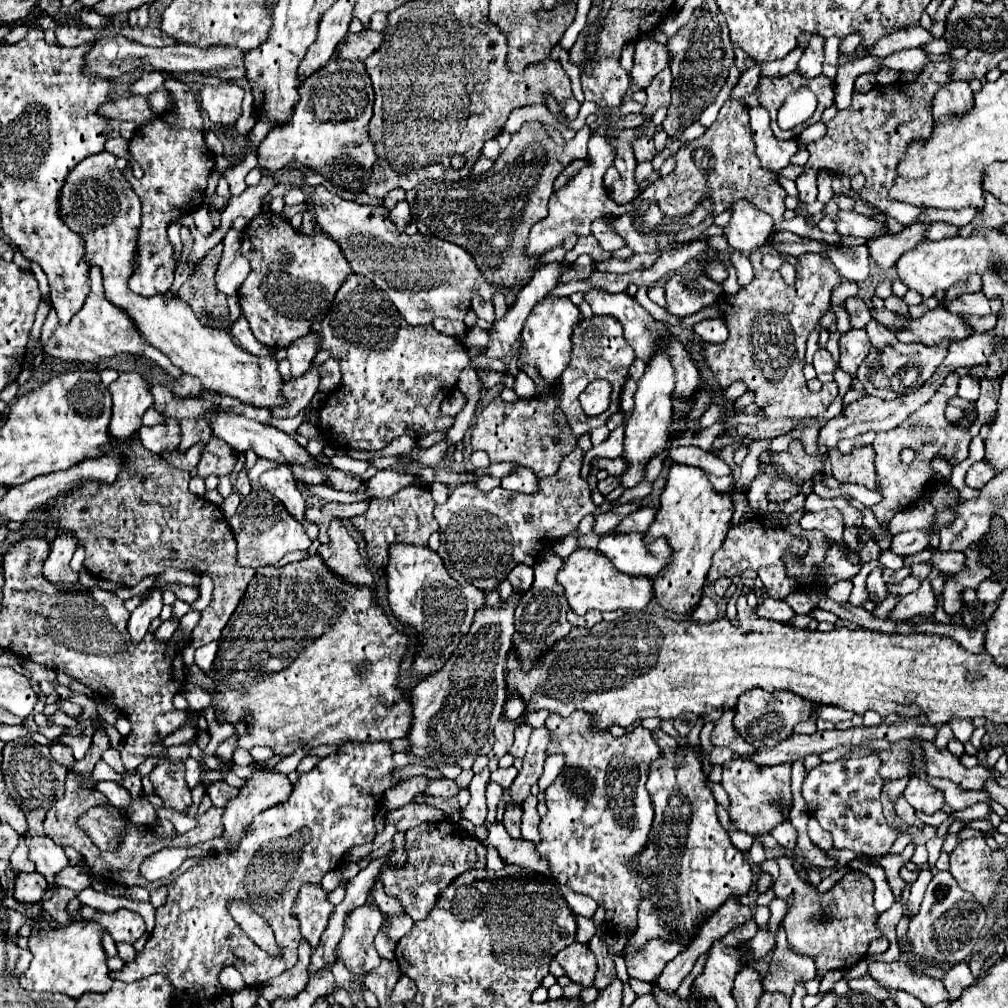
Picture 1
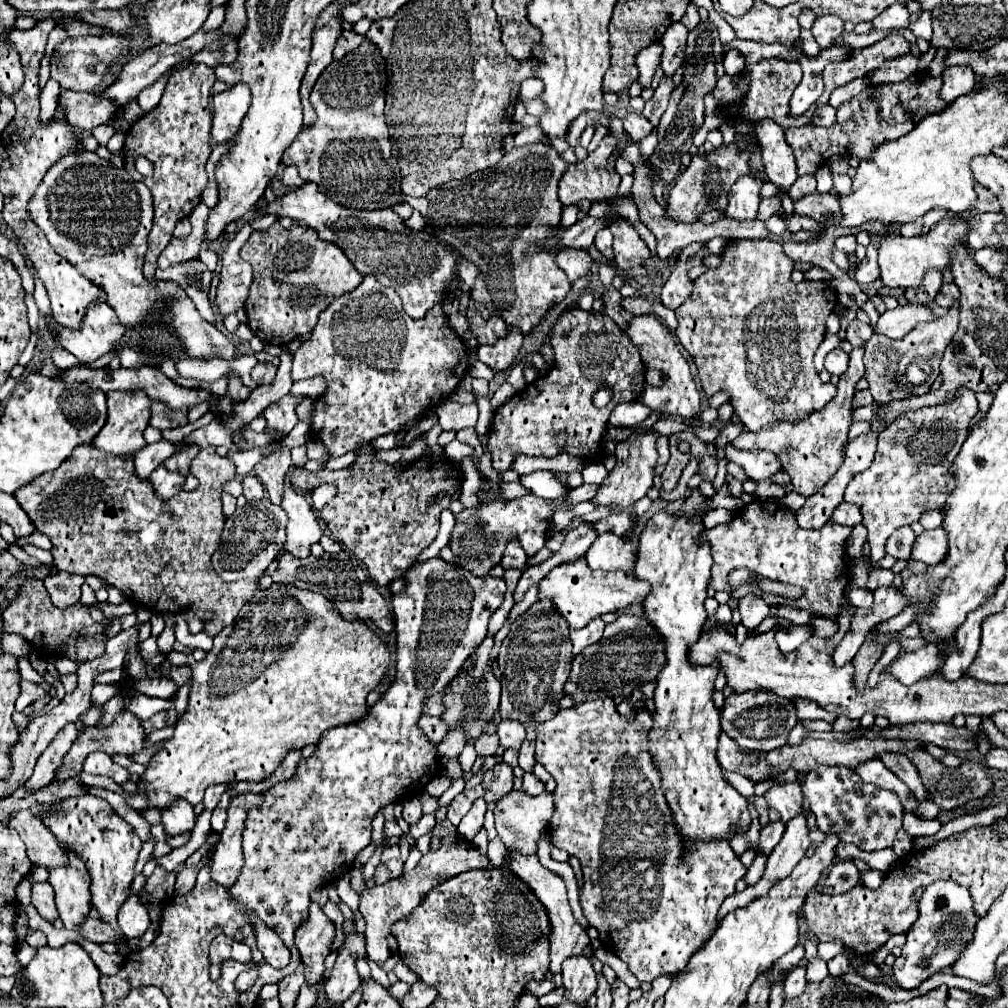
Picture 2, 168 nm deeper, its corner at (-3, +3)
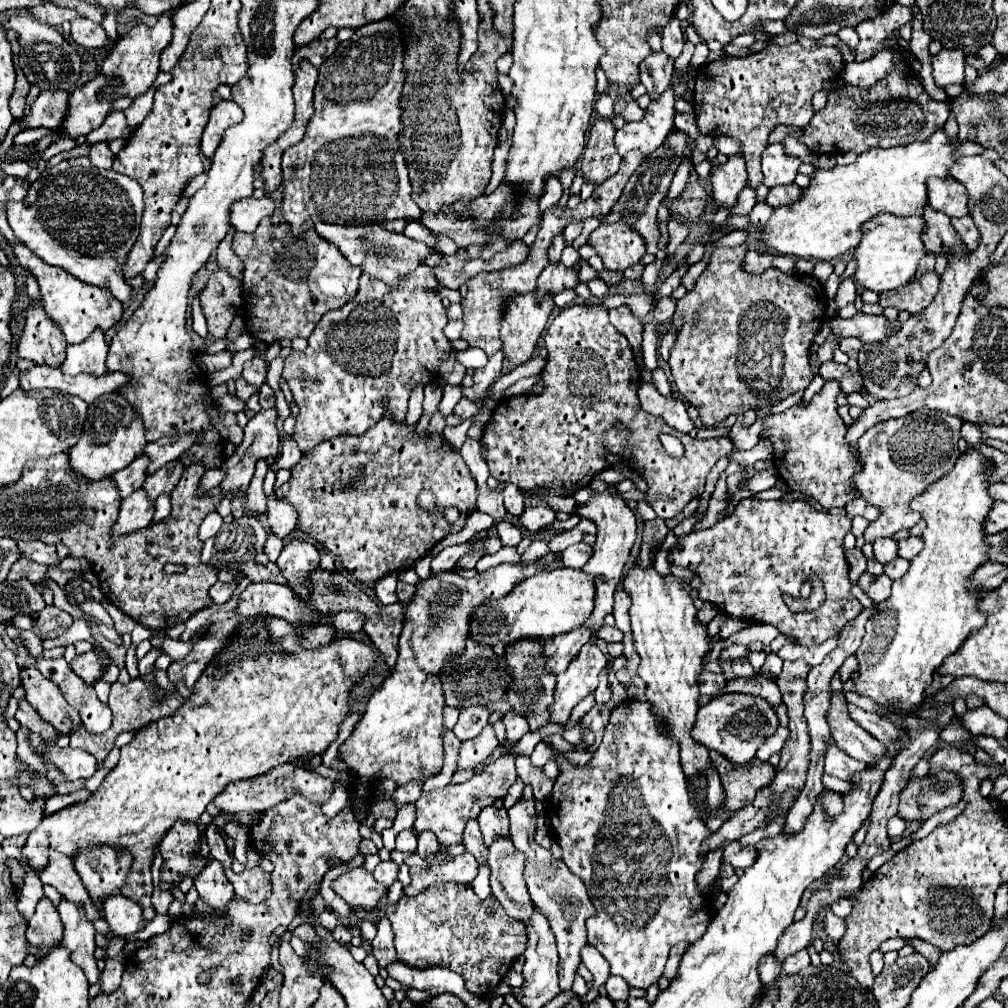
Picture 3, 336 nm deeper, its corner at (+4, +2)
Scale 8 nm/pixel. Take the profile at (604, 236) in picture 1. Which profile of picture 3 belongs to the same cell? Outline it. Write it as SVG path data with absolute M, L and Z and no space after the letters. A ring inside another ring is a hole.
M624 222L598 226L588 242L604 260L606 270L626 270L646 254L644 238L630 226L624 226Z

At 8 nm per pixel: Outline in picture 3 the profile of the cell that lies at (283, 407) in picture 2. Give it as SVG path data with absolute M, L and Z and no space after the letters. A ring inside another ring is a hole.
M276 408L260 410L244 428L244 440L236 448L234 456L224 462L228 476L220 484L224 494L244 492L252 480L254 466L262 458L276 458L280 448L278 412Z

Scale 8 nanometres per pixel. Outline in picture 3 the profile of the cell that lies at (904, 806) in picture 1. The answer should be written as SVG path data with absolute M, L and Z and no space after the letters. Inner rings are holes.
M830 746L826 750L826 764L824 764L824 772L842 780L852 778L852 774L856 774L856 770L864 770L864 762L850 758L848 754L844 754L838 746Z

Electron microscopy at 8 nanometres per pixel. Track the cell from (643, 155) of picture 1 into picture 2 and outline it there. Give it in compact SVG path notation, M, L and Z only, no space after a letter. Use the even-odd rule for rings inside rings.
M625 113L623 115L623 127L627 131L629 137L633 137L635 141L641 141L643 137L647 137L653 131L653 125L639 113Z

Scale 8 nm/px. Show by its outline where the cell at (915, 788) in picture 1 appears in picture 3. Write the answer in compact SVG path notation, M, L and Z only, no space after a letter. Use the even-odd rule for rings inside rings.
M832 694L828 726L832 738L836 740L836 746L840 746L840 750L852 758L872 764L876 758L880 758L880 754L884 754L884 746L848 716L844 694Z

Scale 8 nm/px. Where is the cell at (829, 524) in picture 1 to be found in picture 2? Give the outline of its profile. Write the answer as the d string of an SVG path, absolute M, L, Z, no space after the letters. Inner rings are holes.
M841 503L841 505L837 505L837 509L835 509L835 513L831 515L831 521L833 523L839 523L839 525L849 525L849 527L855 527L855 525L859 525L861 523L861 509L857 507L857 505L853 505L853 503Z

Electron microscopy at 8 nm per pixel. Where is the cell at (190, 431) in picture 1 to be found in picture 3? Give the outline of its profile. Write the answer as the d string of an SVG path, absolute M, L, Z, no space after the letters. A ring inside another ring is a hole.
M176 462L178 466L174 466L174 472L154 472L154 474L150 474L148 478L146 478L146 482L144 482L144 490L148 492L148 496L152 498L152 500L156 500L156 496L158 494L162 494L162 492L166 492L166 494L172 494L172 490L176 488L176 484L178 484L178 480L180 480L180 476L182 476L182 466L180 466L180 462Z

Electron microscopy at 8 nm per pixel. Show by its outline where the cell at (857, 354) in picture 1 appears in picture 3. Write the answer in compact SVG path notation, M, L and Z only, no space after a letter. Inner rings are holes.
M828 380L810 402L802 400L780 414L766 416L762 422L762 436L774 444L774 464L780 478L790 490L816 498L824 508L844 508L860 496L852 484L852 476L860 470L860 462L844 440L846 424L838 416L838 392L838 382Z

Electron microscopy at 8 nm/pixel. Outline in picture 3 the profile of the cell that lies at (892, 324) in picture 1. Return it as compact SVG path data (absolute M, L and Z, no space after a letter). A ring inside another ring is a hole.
M750 250L744 258L744 268L752 274L764 272L766 268L772 266L772 260L774 260L774 254L760 254L760 250Z

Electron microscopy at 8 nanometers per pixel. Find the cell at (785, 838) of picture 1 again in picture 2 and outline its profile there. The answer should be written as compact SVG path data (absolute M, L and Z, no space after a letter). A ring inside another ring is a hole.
M769 821L765 827L761 827L759 841L757 841L755 845L751 845L749 849L753 849L753 851L759 853L759 855L769 857L771 851L773 851L773 847L781 841L783 831L785 831L785 825L781 825L779 821Z

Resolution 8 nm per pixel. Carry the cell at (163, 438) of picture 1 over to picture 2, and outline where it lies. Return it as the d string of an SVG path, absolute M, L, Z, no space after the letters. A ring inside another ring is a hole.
M161 439L159 443L147 445L147 449L141 449L139 453L133 455L133 465L135 465L137 477L147 479L151 475L151 471L155 471L171 455L173 455L171 453L171 441Z

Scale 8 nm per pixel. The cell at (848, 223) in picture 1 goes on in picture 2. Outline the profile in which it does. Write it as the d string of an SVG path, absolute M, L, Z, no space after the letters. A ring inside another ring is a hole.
M815 191L815 193L805 195L799 201L795 201L795 213L807 215L815 221L819 221L819 217L823 217L823 213L835 211L835 209L839 209L839 203L837 203L837 197L831 193Z

